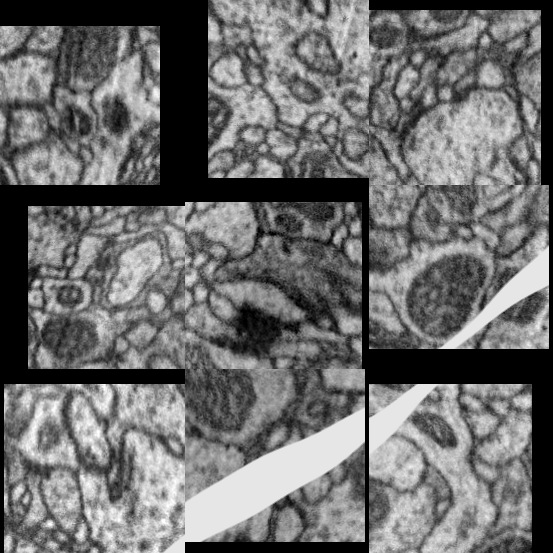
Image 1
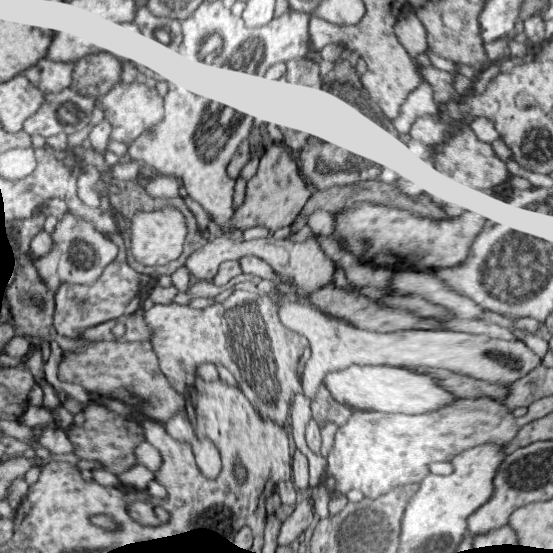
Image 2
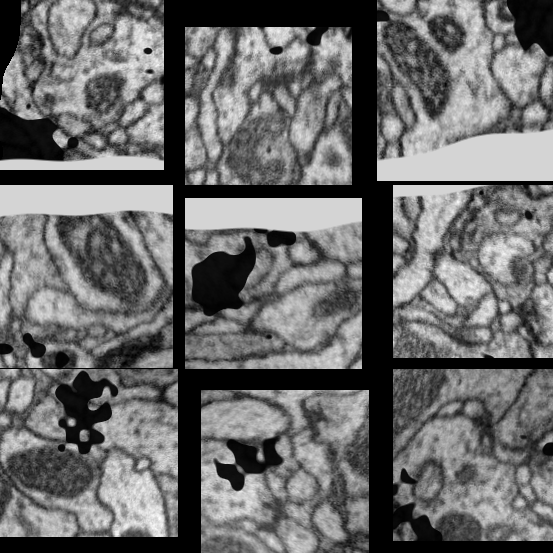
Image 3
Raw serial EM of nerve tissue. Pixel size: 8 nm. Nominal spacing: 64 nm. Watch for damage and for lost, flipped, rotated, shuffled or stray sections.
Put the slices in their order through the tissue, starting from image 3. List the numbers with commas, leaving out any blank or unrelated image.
3, 2, 1

